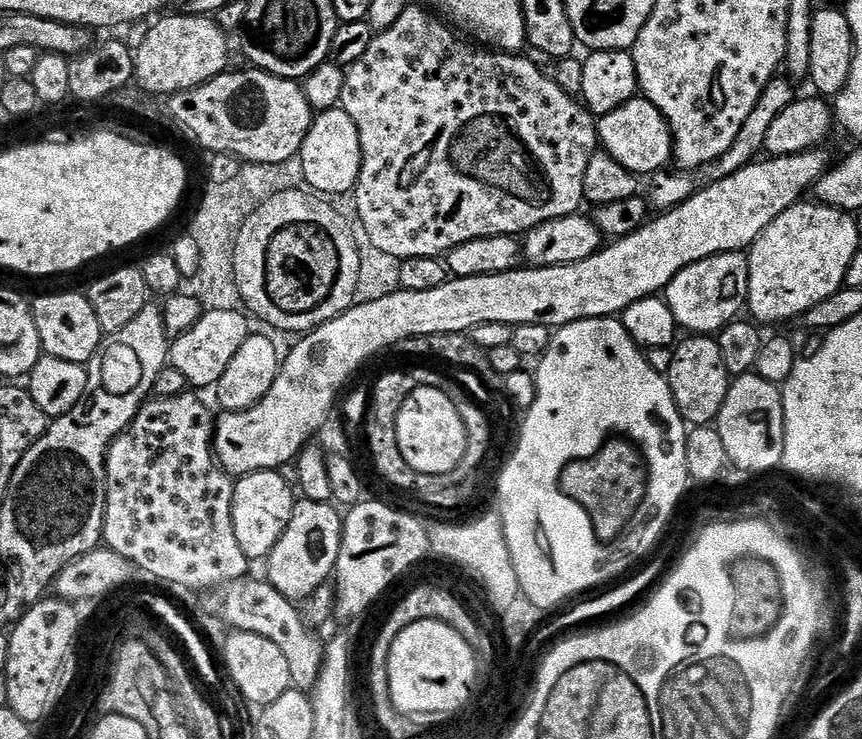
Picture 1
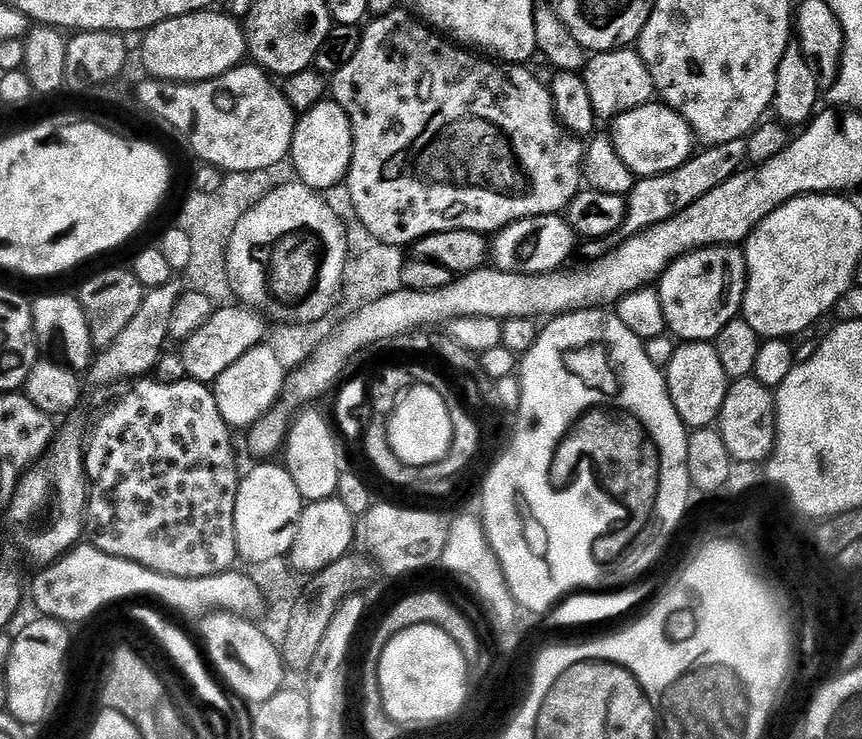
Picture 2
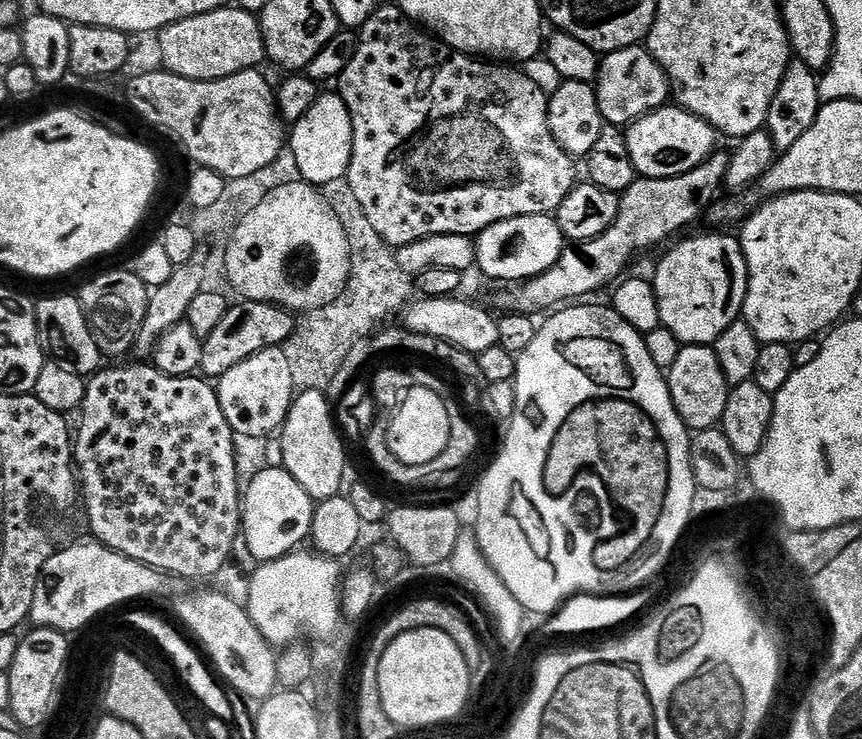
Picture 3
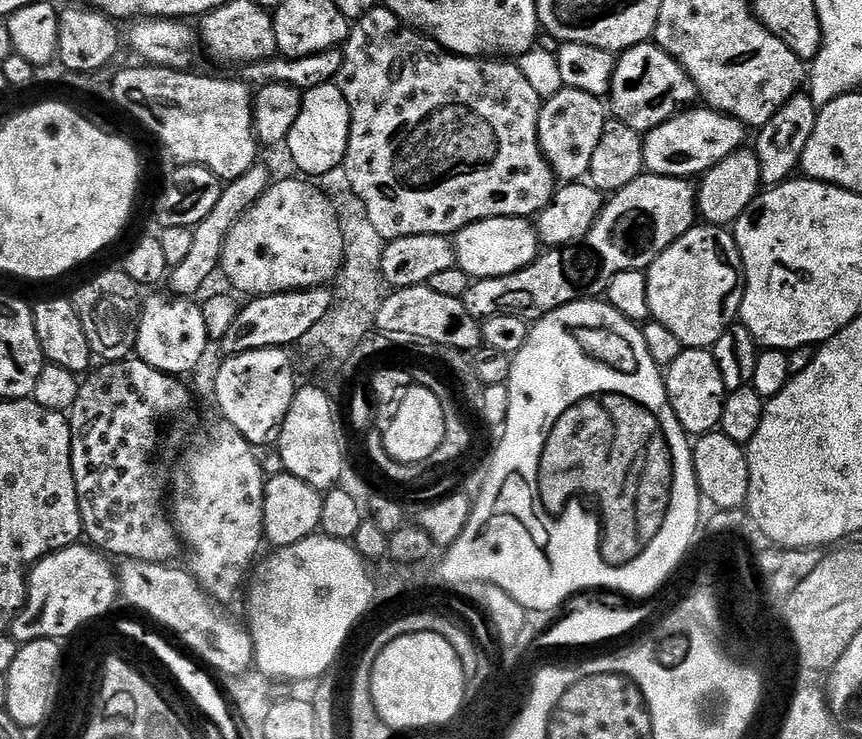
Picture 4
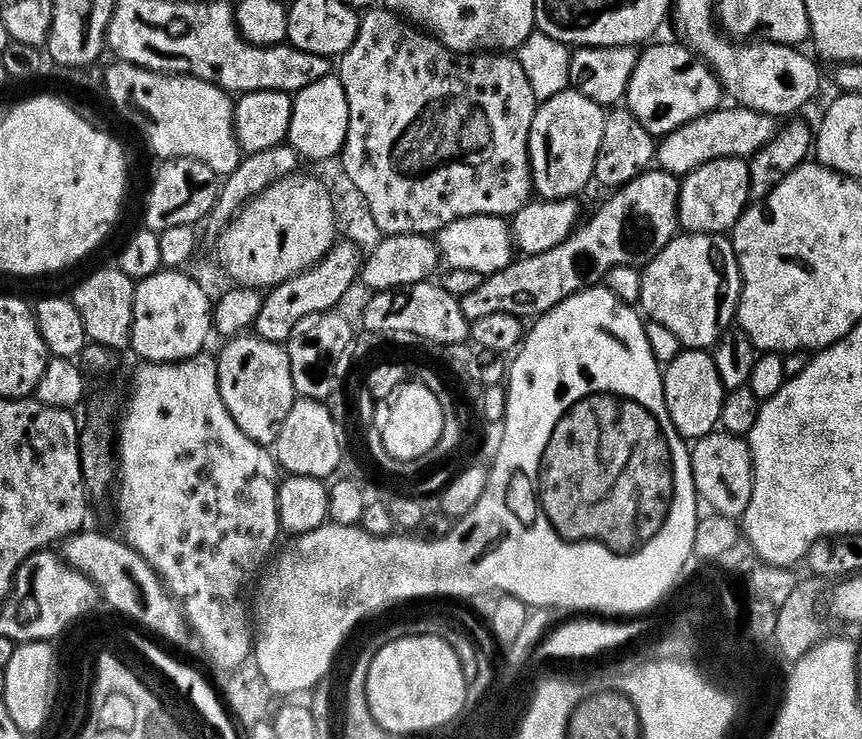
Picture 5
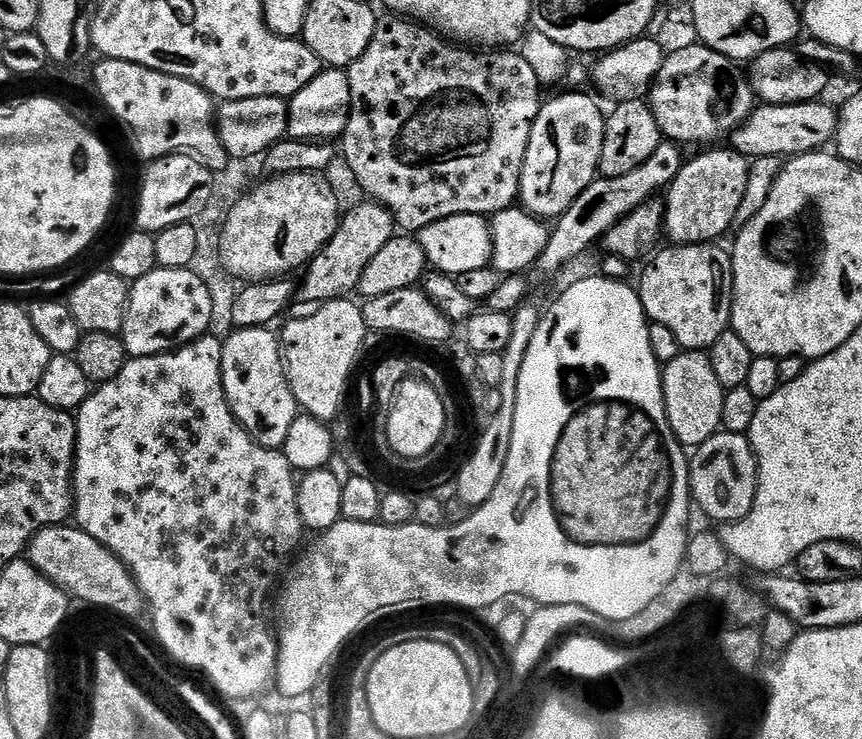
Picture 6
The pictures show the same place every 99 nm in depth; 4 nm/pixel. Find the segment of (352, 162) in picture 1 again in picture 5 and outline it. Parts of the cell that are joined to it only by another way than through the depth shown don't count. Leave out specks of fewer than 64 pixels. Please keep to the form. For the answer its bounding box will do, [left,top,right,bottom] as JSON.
[287,74,350,162]

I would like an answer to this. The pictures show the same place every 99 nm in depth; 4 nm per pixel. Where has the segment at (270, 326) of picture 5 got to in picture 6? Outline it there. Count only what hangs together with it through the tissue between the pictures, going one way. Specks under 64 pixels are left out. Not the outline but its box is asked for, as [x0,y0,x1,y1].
[298,202,394,306]

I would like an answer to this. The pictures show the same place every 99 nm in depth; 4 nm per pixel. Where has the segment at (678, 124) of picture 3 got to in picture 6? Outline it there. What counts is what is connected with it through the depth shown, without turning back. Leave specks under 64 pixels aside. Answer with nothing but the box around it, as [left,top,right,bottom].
[731,100,837,158]

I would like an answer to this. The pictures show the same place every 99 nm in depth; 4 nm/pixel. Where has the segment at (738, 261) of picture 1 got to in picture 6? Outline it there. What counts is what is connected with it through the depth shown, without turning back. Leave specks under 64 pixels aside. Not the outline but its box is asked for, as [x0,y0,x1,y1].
[638,242,732,350]

